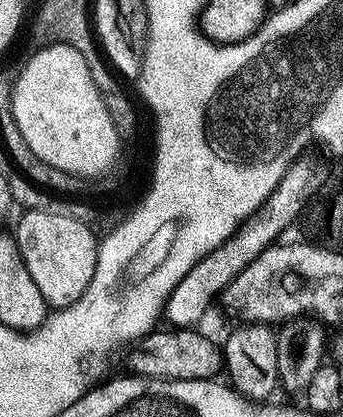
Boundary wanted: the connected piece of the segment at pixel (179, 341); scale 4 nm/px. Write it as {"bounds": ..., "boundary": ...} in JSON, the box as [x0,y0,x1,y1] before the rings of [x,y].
{"bounds":[126,329,221,379],"boundary":[[[156,329],[126,348],[128,372],[145,379],[209,379],[221,371],[221,351],[195,329]]]}

